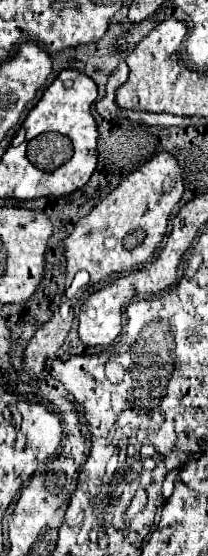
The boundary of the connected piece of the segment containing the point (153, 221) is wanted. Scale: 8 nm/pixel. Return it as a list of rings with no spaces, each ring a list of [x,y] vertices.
[[[159,152],[141,168],[125,176],[101,204],[77,222],[73,234],[65,238],[67,274],[71,276],[79,270],[87,270],[91,282],[99,282],[113,274],[143,266],[163,240],[169,214],[183,196],[185,188],[181,172],[183,170],[173,154]]]

